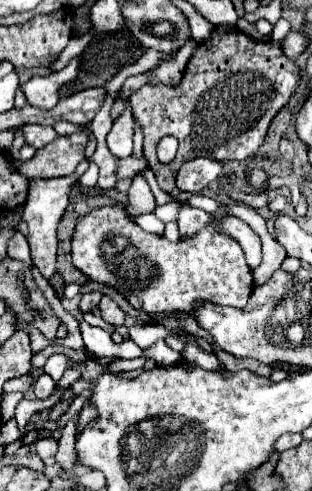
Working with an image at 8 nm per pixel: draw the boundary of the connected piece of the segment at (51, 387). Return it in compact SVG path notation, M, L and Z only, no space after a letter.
M39 378L33 386L35 390L35 396L41 396L41 398L49 398L53 392L55 392L55 382L51 378Z

